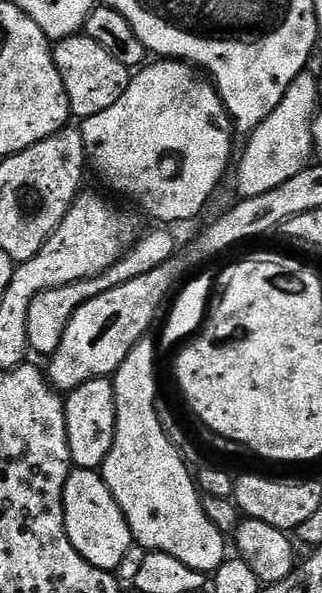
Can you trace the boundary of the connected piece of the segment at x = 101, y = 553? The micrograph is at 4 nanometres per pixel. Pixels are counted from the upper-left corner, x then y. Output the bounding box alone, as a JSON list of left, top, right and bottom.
[63,469,135,572]

